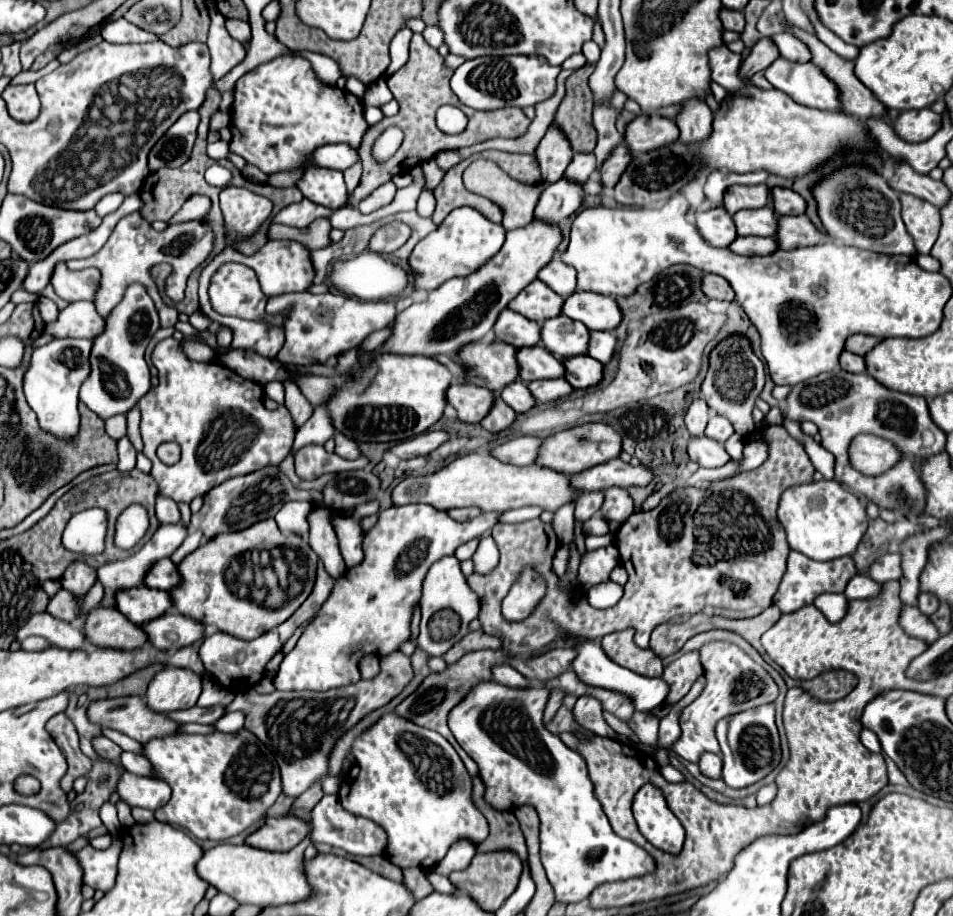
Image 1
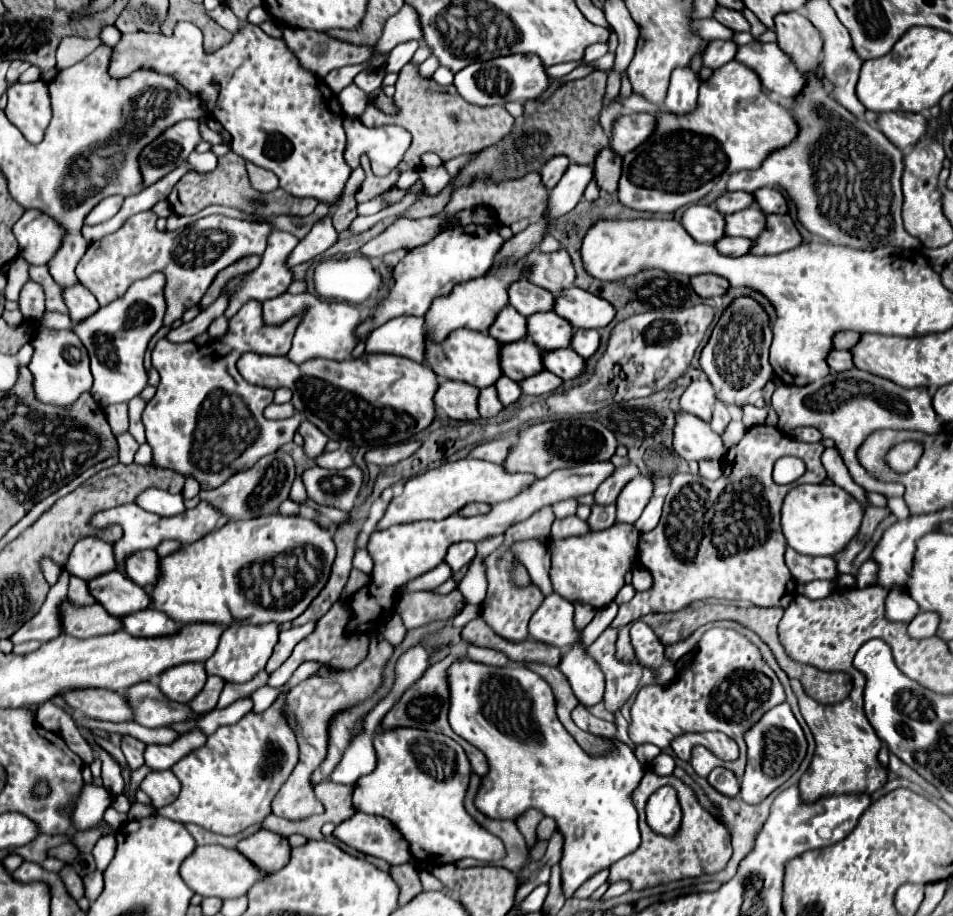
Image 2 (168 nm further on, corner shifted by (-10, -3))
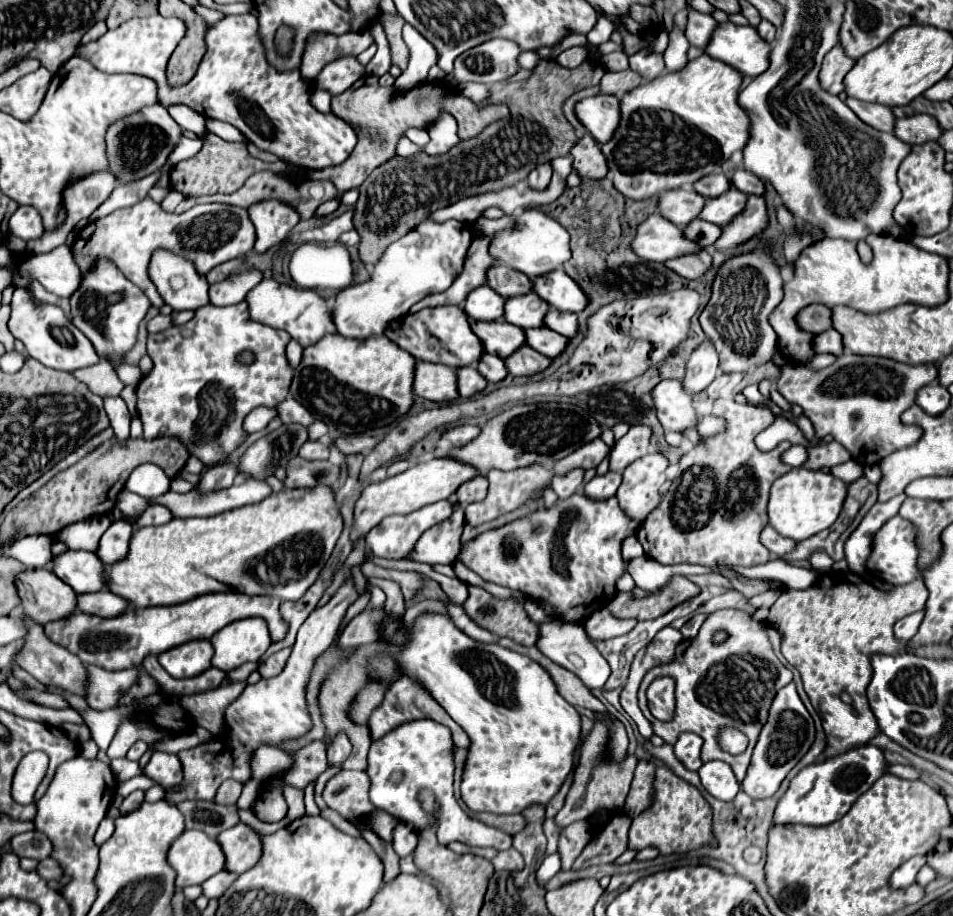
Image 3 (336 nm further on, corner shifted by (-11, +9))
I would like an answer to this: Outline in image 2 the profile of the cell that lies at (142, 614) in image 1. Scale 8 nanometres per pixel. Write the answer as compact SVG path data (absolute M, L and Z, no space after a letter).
M119 570L105 572L95 576L87 582L91 596L111 614L111 616L125 616L139 610L149 608L151 598L149 594L139 588L135 582L127 580L125 574Z

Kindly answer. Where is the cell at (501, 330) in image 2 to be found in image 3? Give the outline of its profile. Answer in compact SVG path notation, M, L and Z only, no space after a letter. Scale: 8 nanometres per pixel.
M486 284L480 286L478 290L472 290L466 298L464 310L468 312L470 320L502 320L504 318L504 304L506 298L502 298L498 292L492 292Z

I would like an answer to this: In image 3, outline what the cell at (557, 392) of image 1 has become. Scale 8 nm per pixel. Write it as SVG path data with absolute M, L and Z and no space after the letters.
M528 344L518 348L504 362L506 362L506 368L510 370L510 374L514 374L514 376L534 376L538 372L544 372L552 364L550 358L528 348Z

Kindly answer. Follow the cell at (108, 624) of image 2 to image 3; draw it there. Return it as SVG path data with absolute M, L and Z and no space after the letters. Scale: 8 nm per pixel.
M28 570L16 578L24 612L36 624L64 620L76 612L78 594L64 584L52 570Z

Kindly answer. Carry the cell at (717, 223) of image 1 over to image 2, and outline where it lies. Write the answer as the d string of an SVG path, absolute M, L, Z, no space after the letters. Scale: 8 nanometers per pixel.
M693 204L683 212L681 220L683 220L683 228L687 230L687 234L697 242L713 244L715 240L725 236L723 234L723 216L715 212L713 206Z

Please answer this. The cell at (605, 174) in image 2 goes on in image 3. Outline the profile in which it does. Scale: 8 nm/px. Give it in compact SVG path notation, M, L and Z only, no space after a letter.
M584 134L570 154L574 156L574 168L582 178L600 180L608 174L608 164L604 160L604 154L600 152L600 144L596 144L592 136Z

